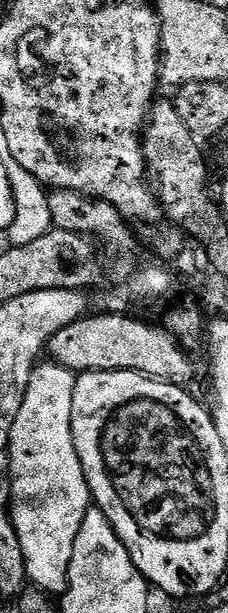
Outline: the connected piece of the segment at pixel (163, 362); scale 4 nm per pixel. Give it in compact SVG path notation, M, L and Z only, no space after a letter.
M99 311L99 314L88 315L79 321L69 323L57 331L49 342L50 360L56 365L70 369L72 373L140 373L151 377L154 381L164 381L170 385L190 386L190 381L195 377L195 365L186 348L176 341L166 328L155 325L146 325L135 317L123 317L119 311Z

